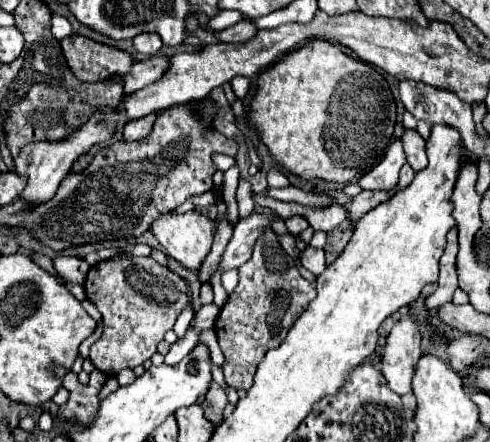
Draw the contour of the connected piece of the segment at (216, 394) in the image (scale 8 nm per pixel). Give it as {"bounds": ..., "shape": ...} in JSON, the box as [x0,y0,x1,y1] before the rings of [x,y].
{"bounds":[201,382,227,424],"shape":[[[215,382],[215,384],[211,384],[211,390],[205,394],[205,400],[203,400],[203,404],[201,404],[201,408],[203,408],[203,412],[205,412],[205,416],[211,420],[211,422],[215,422],[215,424],[219,424],[223,418],[221,418],[221,414],[223,414],[223,408],[227,406],[227,394],[225,394],[225,390]]]}

